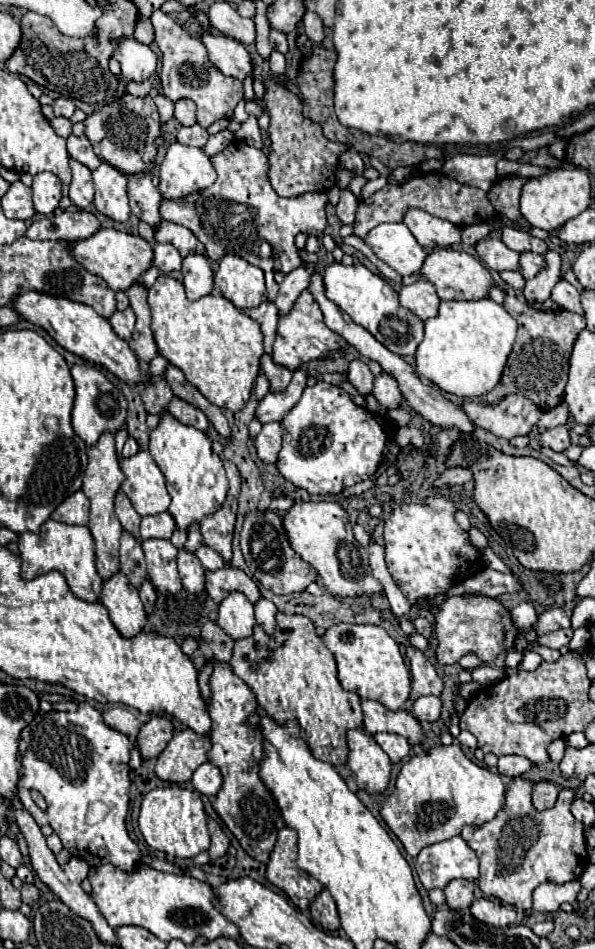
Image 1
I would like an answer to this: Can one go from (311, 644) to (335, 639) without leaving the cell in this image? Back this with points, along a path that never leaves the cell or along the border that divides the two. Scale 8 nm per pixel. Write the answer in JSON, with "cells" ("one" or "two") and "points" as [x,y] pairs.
{"cells":"two","points":[[323,637],[327,648],[335,656],[337,676],[341,686],[345,690],[355,692],[362,699]]}

